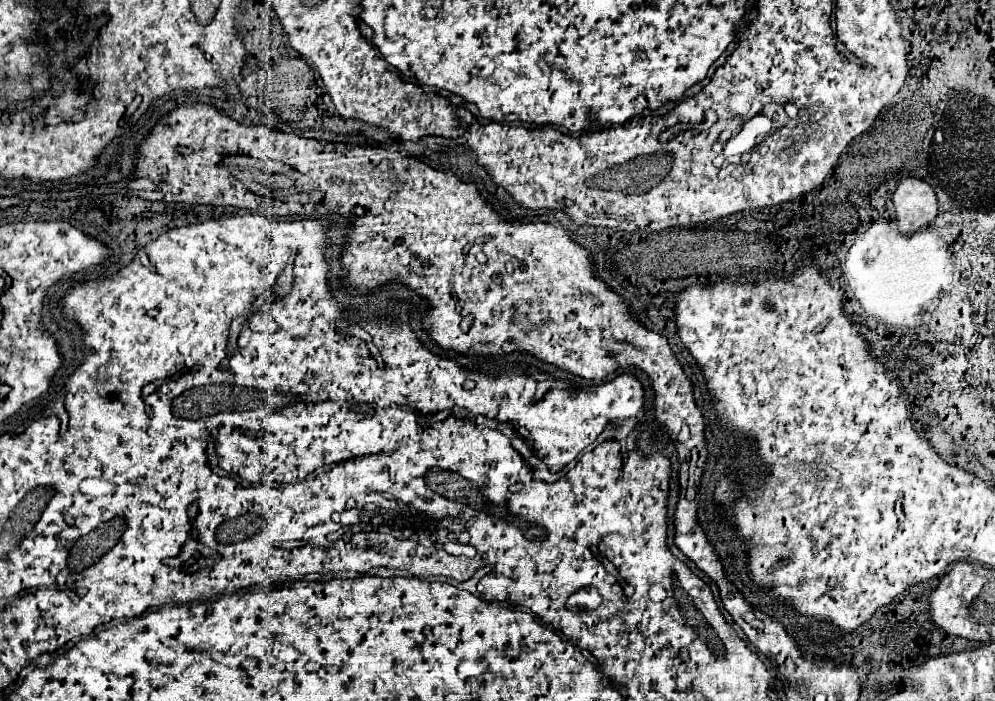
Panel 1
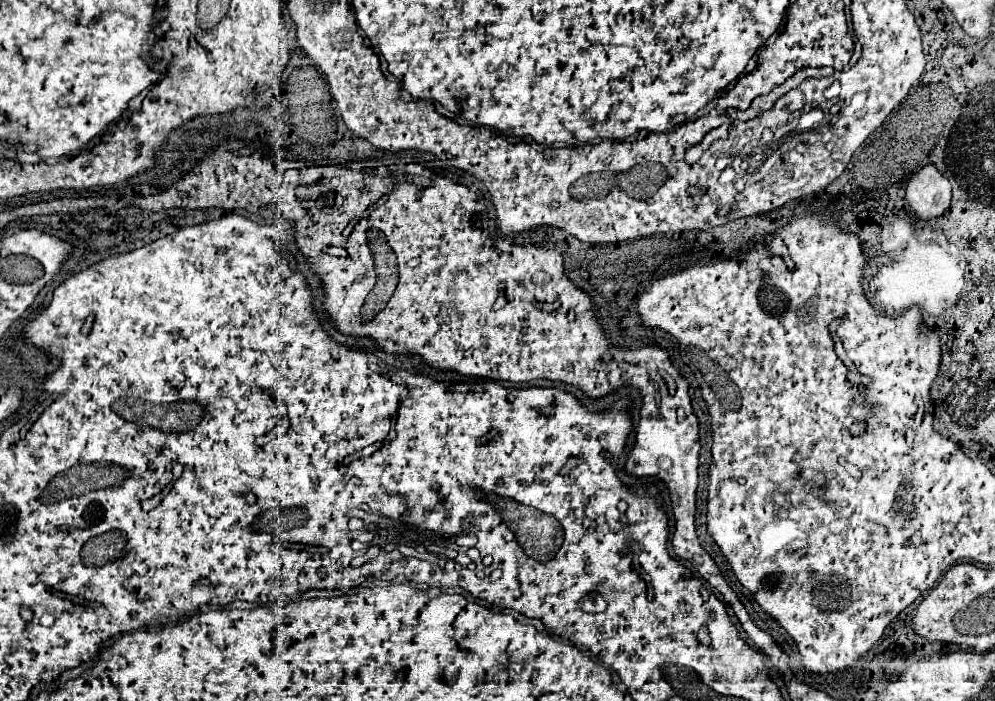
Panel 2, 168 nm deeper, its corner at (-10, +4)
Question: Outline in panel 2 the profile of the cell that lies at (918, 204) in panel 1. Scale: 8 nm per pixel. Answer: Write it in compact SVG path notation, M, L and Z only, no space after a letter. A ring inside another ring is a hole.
M926 165L906 185L906 199L918 219L932 219L950 207L950 181L934 167Z

